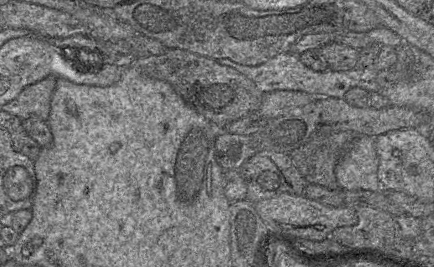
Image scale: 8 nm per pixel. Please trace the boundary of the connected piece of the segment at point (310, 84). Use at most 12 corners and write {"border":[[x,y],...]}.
{"border":[[286,52],[257,66],[217,59],[263,93],[302,91],[344,98],[360,87],[379,92],[372,65],[314,71]]}

